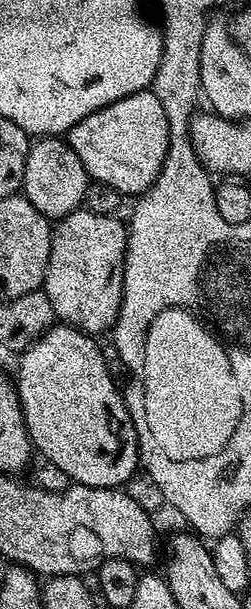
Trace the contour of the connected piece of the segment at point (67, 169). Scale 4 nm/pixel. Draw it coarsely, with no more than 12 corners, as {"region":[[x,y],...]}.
{"region":[[66,139],[32,143],[21,192],[48,220],[80,211],[87,168]]}

